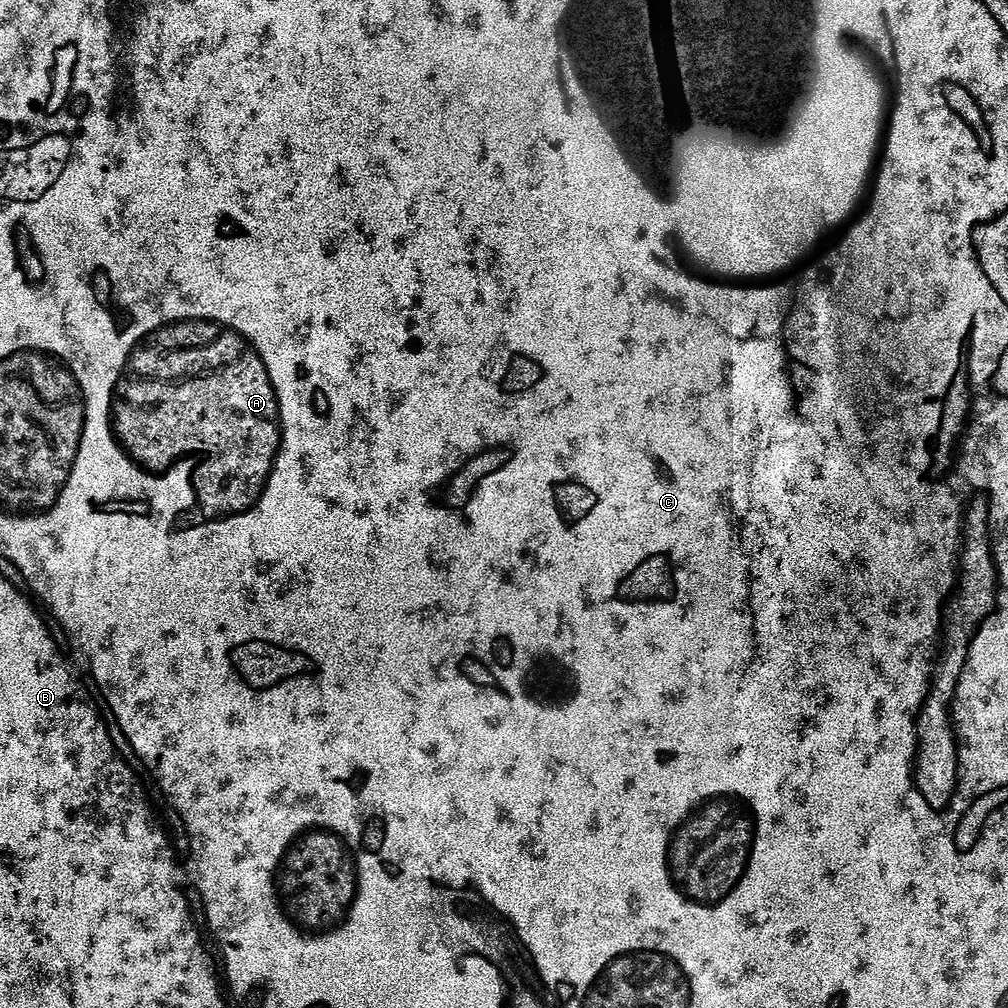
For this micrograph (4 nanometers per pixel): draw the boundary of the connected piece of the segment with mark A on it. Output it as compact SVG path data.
M160 316L156 328L148 328L132 340L132 348L124 352L124 364L108 388L108 436L136 472L144 472L152 480L172 476L172 472L188 476L188 508L176 512L180 516L176 528L180 528L180 536L188 536L196 528L228 524L228 520L252 516L260 508L260 500L276 476L280 452L284 452L284 404L280 404L272 368L252 336L244 336L240 328L212 320L212 316Z

